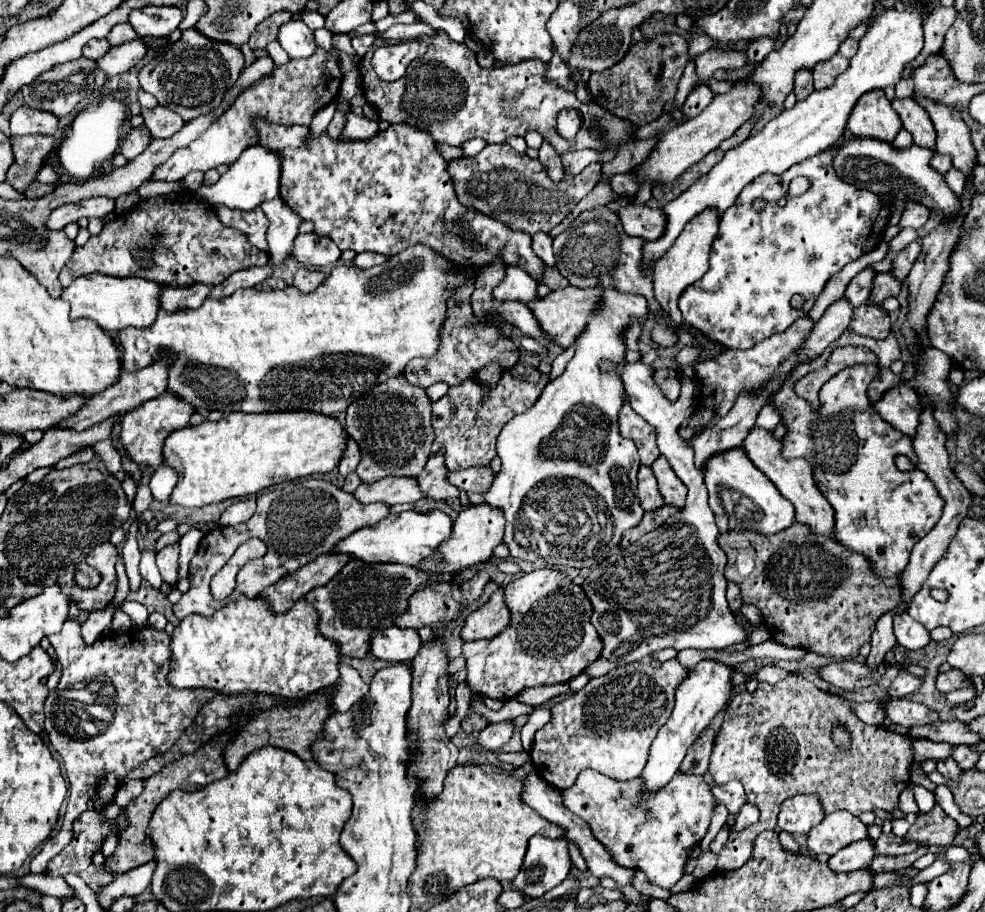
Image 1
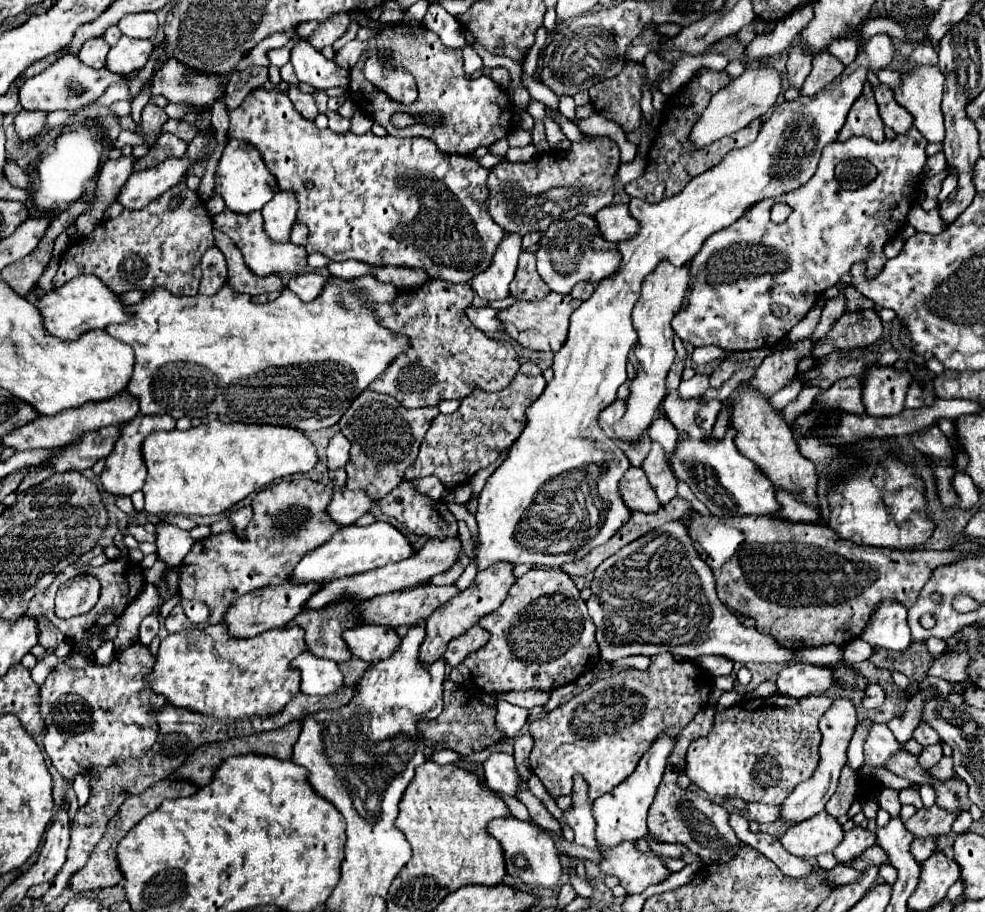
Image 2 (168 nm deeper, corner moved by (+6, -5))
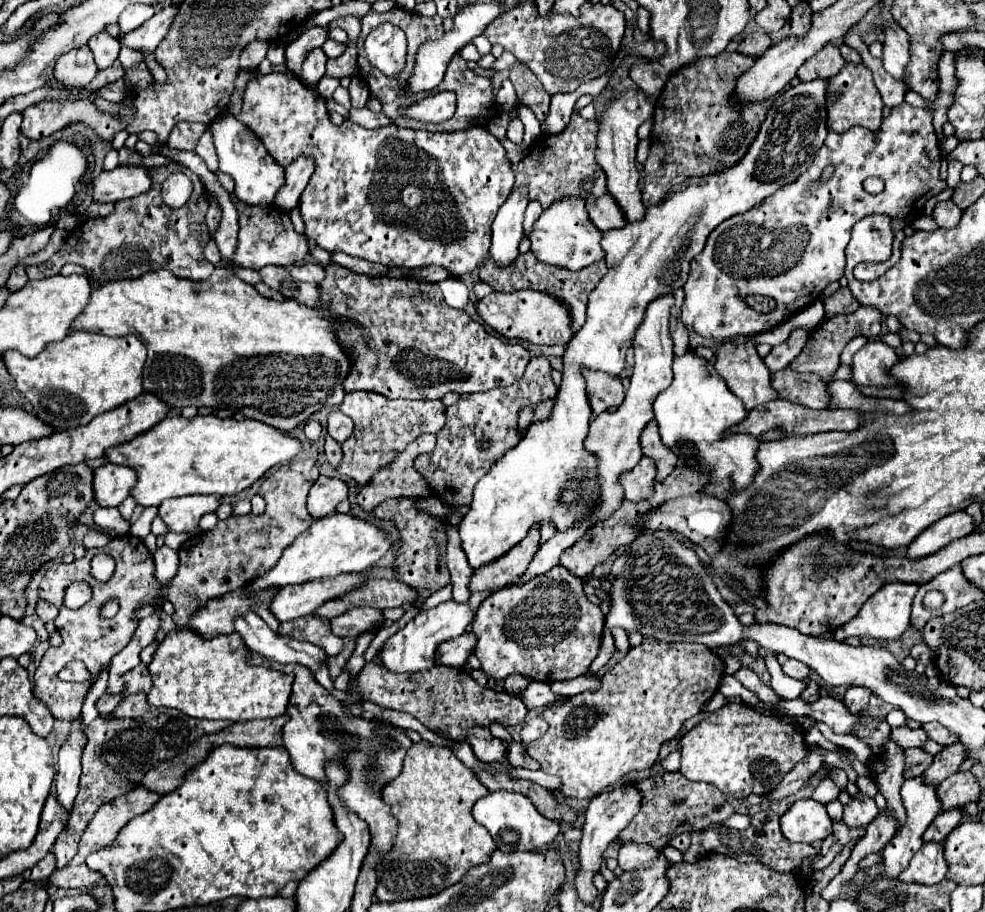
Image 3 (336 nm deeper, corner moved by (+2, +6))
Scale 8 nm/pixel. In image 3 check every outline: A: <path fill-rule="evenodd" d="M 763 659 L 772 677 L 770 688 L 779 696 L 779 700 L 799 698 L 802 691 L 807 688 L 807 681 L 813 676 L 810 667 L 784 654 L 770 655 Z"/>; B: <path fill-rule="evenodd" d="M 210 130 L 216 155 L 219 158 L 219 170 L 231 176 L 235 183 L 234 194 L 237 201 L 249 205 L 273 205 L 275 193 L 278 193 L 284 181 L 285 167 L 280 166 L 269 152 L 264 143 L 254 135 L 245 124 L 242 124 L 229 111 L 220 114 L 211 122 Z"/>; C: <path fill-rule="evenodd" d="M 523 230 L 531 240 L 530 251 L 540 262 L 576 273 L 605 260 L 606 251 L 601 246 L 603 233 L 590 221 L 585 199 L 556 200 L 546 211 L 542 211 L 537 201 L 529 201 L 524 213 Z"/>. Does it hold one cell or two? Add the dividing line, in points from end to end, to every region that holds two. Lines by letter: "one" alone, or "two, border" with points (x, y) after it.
A: two, border (775, 655), (781, 670), (786, 675), (794, 679), (806, 681)
B: one
C: two, border (543, 211), (535, 220), (533, 230), (529, 235)

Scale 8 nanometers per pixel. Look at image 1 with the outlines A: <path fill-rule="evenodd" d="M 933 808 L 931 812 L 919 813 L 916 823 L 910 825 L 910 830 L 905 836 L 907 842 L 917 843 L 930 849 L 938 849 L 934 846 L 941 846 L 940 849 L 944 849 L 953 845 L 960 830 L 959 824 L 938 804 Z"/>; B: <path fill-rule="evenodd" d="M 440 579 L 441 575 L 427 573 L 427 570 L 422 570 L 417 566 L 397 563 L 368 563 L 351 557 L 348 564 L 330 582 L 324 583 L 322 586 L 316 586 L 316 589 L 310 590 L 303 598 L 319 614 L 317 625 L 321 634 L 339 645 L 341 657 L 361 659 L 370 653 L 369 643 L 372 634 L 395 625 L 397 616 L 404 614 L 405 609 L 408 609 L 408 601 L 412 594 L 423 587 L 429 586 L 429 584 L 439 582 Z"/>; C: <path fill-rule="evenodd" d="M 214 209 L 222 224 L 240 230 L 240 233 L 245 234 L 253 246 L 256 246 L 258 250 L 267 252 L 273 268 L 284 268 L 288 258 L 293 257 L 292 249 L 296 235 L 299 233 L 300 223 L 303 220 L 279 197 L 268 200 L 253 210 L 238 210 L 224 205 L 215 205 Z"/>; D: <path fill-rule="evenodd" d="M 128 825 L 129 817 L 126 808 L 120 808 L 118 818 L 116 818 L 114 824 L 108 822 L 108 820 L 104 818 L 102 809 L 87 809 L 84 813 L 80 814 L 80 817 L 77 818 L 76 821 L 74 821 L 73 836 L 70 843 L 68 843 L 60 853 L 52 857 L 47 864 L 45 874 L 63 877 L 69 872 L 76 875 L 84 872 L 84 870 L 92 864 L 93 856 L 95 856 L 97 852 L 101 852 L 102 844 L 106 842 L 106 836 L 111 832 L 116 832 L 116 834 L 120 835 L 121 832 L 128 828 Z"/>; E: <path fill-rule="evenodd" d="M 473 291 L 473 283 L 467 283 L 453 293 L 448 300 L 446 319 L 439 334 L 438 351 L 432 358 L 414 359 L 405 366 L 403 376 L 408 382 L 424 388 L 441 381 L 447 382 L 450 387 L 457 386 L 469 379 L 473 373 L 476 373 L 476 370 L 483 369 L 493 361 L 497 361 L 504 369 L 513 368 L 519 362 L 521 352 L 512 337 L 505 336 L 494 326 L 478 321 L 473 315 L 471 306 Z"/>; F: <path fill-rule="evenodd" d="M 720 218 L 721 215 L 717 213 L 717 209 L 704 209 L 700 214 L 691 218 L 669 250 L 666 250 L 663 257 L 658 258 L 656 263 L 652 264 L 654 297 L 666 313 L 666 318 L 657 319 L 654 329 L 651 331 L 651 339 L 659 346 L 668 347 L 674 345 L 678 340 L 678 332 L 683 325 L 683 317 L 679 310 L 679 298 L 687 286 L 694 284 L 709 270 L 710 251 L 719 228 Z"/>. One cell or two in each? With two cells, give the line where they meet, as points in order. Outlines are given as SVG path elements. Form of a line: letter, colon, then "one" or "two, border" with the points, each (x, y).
A: one
B: one
C: two, border (259, 207), (267, 221), (265, 233), (267, 251)
D: one
E: one
F: one

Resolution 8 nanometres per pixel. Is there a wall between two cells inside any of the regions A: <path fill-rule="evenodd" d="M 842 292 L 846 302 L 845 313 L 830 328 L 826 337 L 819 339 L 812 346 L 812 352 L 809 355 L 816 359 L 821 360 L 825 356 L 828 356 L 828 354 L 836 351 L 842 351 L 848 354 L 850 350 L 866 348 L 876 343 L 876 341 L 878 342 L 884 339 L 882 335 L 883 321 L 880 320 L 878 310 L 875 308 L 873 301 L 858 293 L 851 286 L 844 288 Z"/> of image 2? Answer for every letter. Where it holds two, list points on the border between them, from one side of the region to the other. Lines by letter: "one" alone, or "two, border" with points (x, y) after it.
A: two, border (875, 308), (860, 310), (845, 312)

